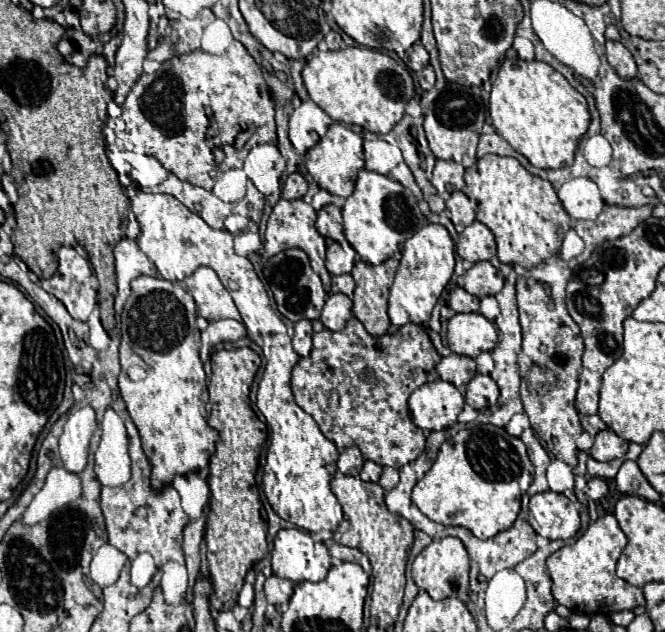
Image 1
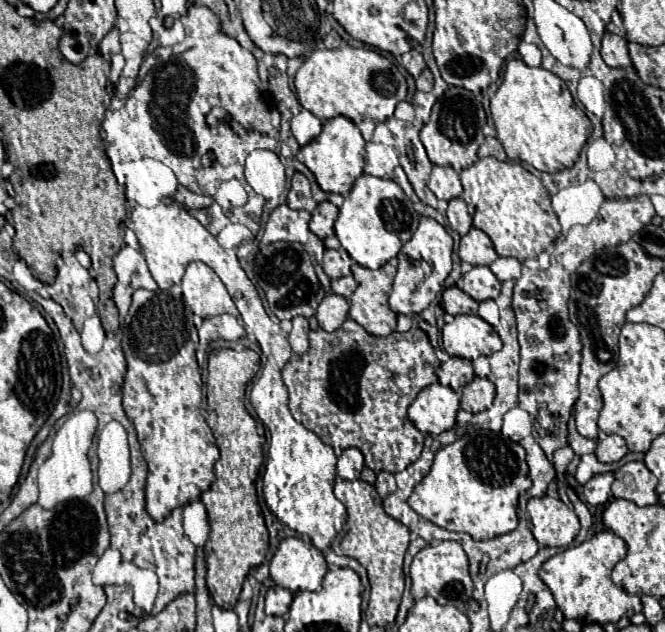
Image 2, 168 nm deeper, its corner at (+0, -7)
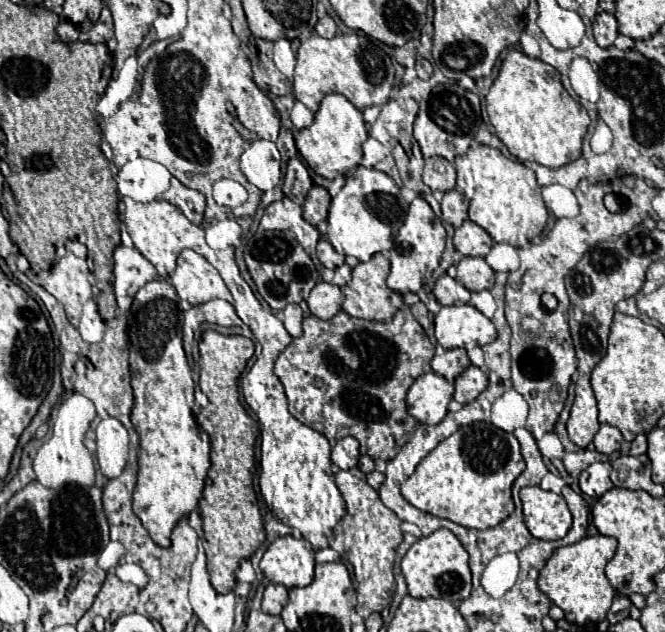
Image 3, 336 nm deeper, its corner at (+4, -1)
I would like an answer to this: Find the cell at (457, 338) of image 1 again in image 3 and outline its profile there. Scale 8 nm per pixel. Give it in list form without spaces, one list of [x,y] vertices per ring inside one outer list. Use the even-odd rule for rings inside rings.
[[[468,303],[460,307],[442,307],[434,319],[434,325],[436,341],[444,349],[472,349],[476,345],[488,345],[496,339],[494,323]]]

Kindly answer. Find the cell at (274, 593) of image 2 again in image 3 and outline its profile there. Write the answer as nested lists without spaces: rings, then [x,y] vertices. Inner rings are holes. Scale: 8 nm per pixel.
[[[268,585],[262,599],[262,611],[268,615],[280,615],[284,603],[288,603],[288,589],[284,585]]]

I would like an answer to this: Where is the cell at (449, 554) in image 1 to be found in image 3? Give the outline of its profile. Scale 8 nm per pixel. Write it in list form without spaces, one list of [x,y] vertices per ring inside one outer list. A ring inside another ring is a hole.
[[[438,529],[428,537],[418,539],[402,559],[402,575],[412,597],[444,597],[456,607],[470,595],[470,567],[468,553],[450,529]]]

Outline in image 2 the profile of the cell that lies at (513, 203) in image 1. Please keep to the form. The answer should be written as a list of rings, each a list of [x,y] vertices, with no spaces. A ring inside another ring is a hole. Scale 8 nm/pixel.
[[[496,157],[478,159],[470,169],[460,171],[462,199],[474,205],[474,227],[484,231],[500,257],[514,257],[520,263],[538,257],[554,245],[560,235],[560,221],[550,205],[550,195],[542,181],[520,163],[498,161]]]

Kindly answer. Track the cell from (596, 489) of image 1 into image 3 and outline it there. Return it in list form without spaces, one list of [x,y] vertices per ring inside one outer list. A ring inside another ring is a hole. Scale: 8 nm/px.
[[[594,463],[586,471],[582,471],[578,479],[582,493],[590,497],[602,497],[606,491],[610,491],[614,487],[614,483],[610,481],[610,471],[610,463]]]

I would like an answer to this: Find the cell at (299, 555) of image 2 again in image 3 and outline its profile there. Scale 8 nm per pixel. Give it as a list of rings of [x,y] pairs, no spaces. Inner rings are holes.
[[[278,537],[266,549],[260,569],[270,583],[280,583],[288,589],[306,587],[314,579],[314,549],[306,539]]]

